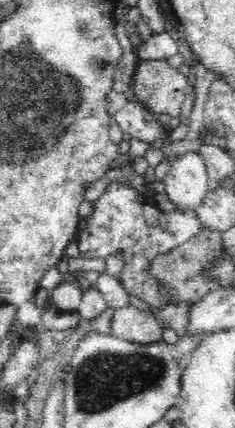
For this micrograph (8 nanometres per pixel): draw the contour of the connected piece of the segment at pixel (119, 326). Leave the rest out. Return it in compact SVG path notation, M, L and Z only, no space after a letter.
M128 307L114 313L111 333L125 341L138 344L154 344L163 342L165 331L154 313L146 313Z

